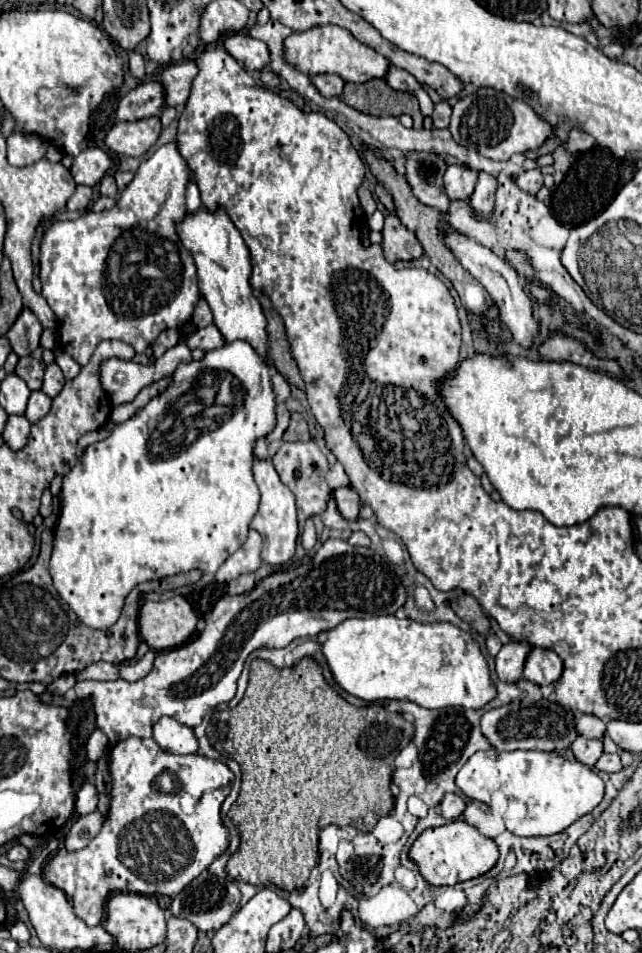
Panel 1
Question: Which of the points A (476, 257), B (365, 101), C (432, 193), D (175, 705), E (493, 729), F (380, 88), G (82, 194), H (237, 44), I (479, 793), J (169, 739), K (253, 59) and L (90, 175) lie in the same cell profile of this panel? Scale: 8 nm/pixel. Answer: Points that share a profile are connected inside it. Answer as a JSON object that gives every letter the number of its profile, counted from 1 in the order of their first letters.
{"A":1,"B":2,"C":3,"D":4,"E":5,"F":2,"G":6,"H":7,"I":8,"J":9,"K":7,"L":10}

